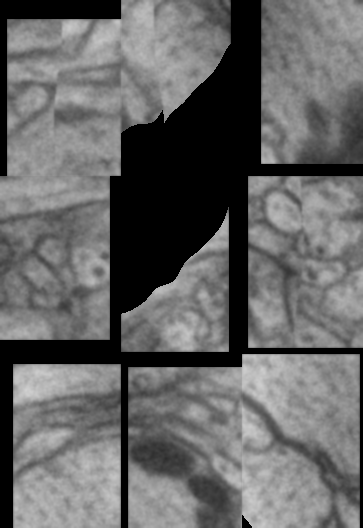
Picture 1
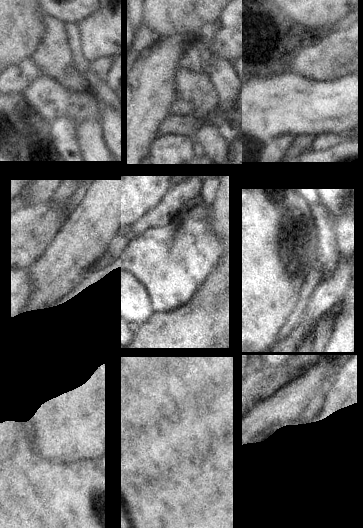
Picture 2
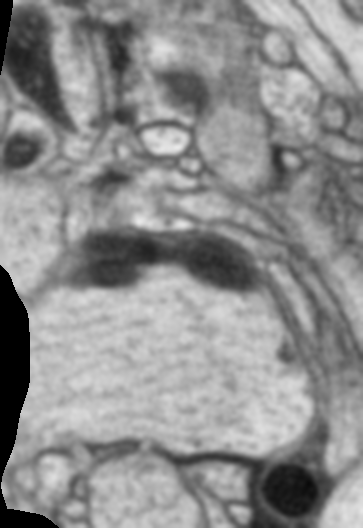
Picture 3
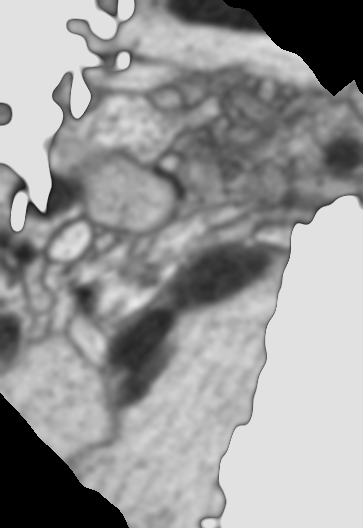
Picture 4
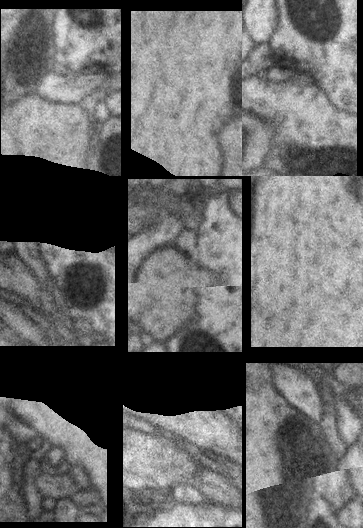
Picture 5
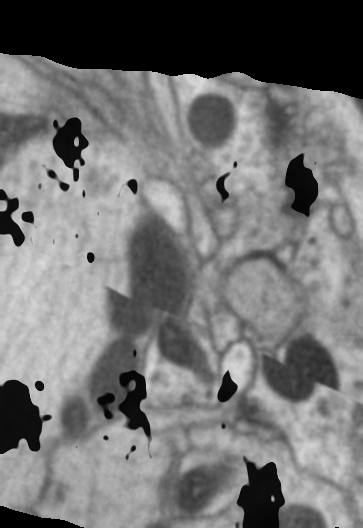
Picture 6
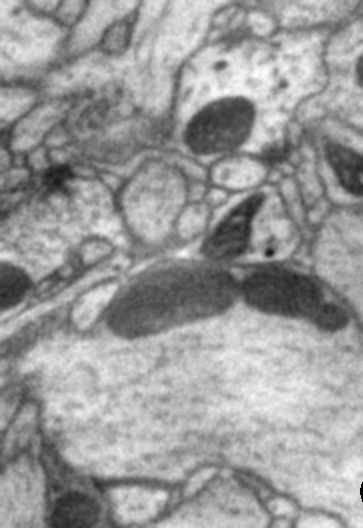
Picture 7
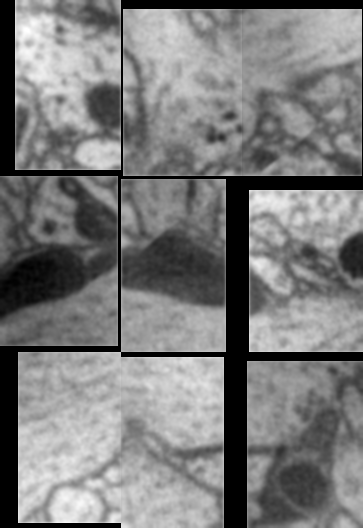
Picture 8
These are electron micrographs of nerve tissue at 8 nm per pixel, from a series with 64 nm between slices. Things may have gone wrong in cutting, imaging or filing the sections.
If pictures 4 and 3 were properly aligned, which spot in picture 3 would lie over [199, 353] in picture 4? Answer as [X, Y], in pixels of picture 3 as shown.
[145, 302]

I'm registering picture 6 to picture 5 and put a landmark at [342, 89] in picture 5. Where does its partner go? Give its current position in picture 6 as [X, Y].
[309, 449]

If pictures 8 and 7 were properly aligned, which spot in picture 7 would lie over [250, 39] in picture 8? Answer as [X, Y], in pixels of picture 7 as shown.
[65, 52]

